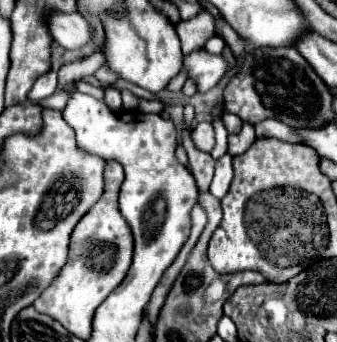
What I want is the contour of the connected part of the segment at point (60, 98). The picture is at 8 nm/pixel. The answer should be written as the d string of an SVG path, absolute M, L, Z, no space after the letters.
M54 93L52 97L44 99L40 105L42 105L42 107L50 107L50 109L58 109L58 111L62 111L64 105L66 105L66 101L68 101L68 95L66 95L66 93Z

